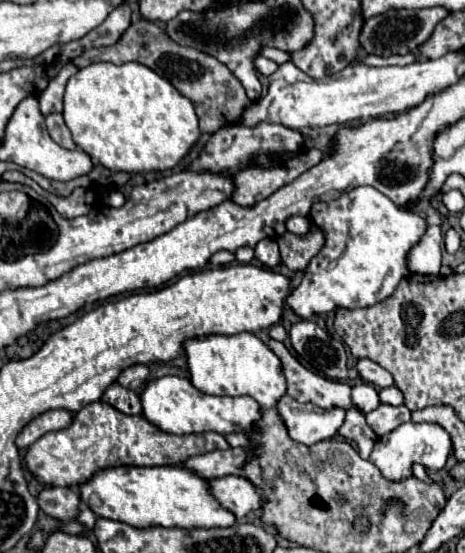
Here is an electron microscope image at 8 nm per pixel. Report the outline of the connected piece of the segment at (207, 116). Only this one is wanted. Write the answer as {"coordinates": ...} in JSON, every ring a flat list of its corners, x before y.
{"coordinates":[[139,20,131,24,117,44,85,50,79,58,73,60,73,64,79,68,95,62,137,62,167,78,183,96,193,100,199,116,199,128,203,134,213,134,227,124,237,124,243,110,251,104,241,82,235,78,235,74,231,74,231,70,227,70,227,66,223,66,217,58,211,58,211,54,203,54,201,50,191,50,187,46,171,42,171,38,167,38,167,32,149,20]]}

